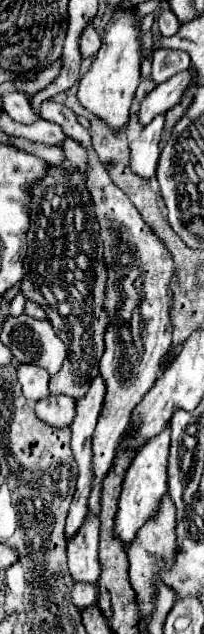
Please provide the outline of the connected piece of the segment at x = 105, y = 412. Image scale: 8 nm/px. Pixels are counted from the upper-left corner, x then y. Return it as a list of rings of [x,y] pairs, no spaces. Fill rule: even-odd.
[[[47,100],[41,106],[41,118],[61,126],[69,138],[87,150],[87,172],[83,174],[85,188],[91,194],[93,212],[101,226],[99,234],[105,246],[103,262],[107,268],[107,296],[103,308],[109,316],[109,326],[105,332],[105,352],[101,356],[101,376],[105,378],[107,394],[97,428],[93,432],[93,484],[87,500],[87,510],[99,518],[101,484],[113,464],[117,444],[123,432],[129,428],[129,416],[133,408],[143,400],[143,396],[159,378],[159,362],[171,346],[171,256],[167,256],[167,248],[163,248],[161,240],[153,236],[147,224],[143,224],[143,218],[129,202],[125,192],[115,186],[105,166],[97,158],[97,152],[93,150],[87,128],[77,122],[75,114],[63,104]]]

